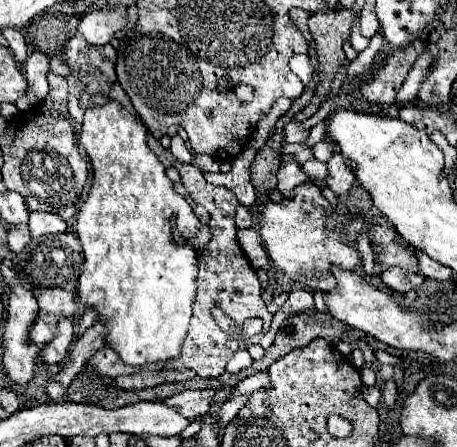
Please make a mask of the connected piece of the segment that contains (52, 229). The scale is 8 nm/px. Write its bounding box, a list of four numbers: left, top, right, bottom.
[29,211,67,237]

